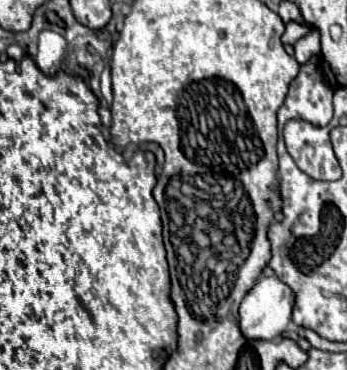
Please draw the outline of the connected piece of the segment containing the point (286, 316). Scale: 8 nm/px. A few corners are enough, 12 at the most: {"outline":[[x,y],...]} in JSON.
{"outline":[[261,276],[239,306],[247,340],[275,340],[291,322],[293,292]]}

